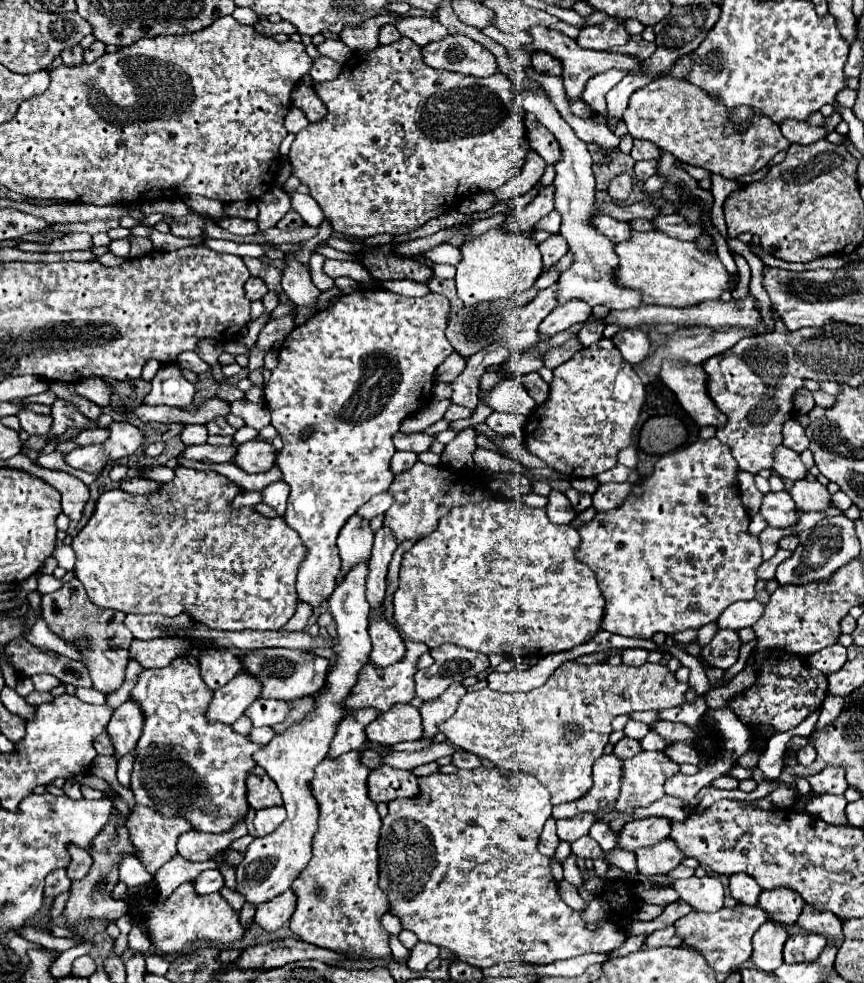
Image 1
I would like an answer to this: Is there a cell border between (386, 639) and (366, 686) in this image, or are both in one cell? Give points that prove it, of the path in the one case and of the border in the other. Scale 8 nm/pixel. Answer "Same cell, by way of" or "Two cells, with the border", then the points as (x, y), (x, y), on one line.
Two cells, with the border (369, 659), (373, 662), (373, 665), (382, 668), (391, 666), (392, 664), (395, 664), (397, 661), (403, 660), (406, 653), (405, 643), (403, 639)

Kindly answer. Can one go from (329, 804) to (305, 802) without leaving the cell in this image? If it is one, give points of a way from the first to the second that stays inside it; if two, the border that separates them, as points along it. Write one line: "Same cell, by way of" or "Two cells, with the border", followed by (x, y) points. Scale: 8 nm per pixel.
Two cells, with the border (294, 881), (312, 859), (312, 838), (316, 830), (318, 830), (319, 804), (312, 792), (311, 781), (314, 779), (315, 769), (322, 760), (326, 759)

